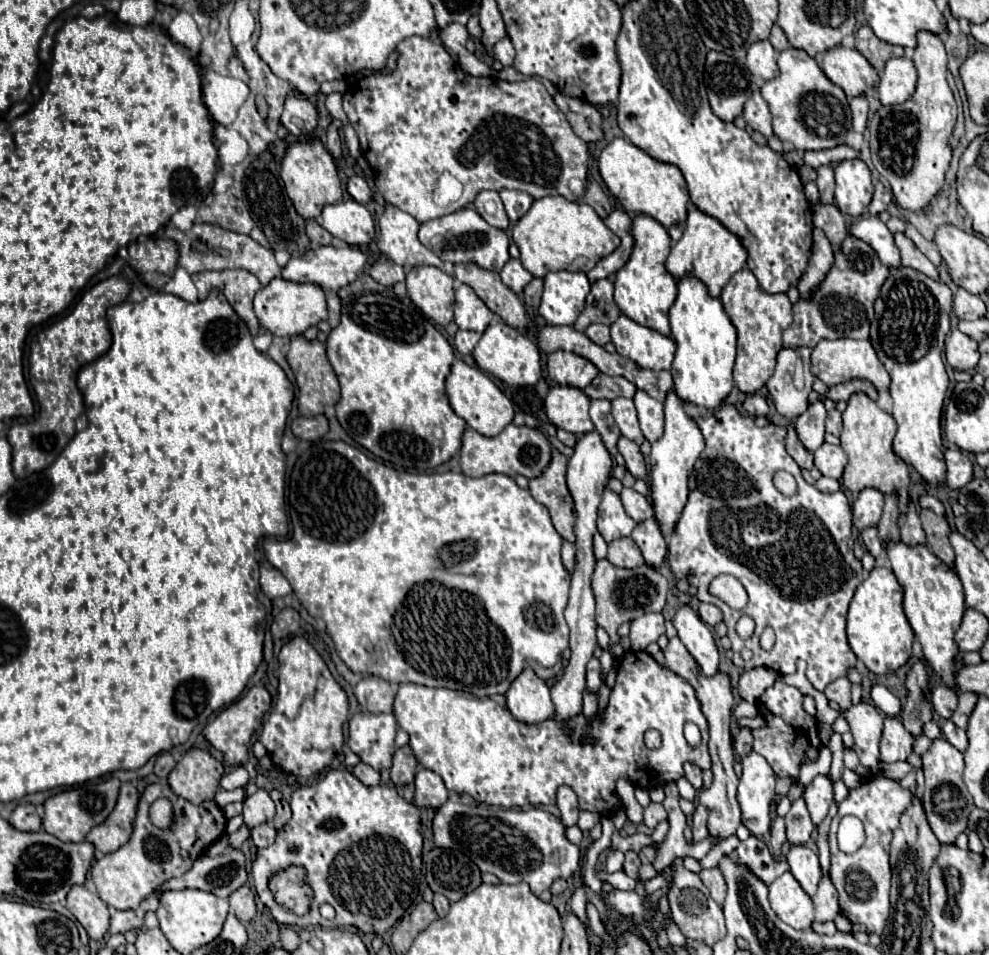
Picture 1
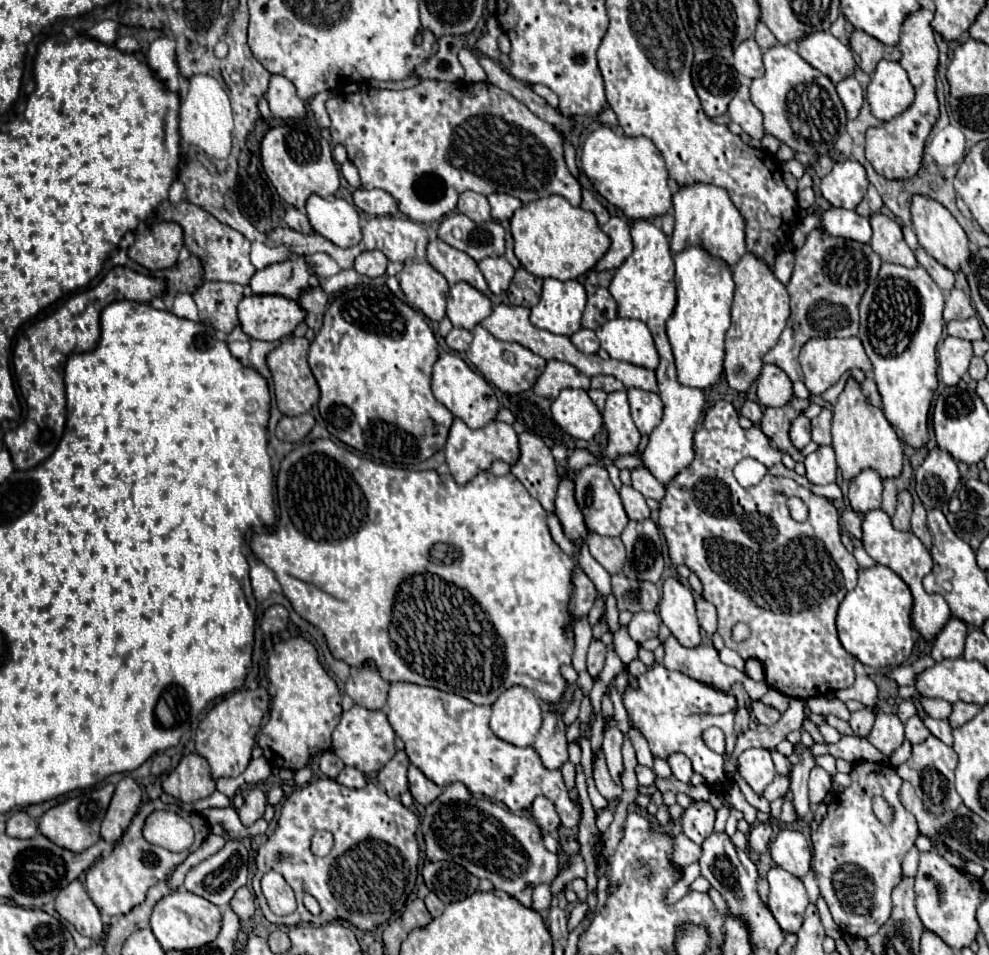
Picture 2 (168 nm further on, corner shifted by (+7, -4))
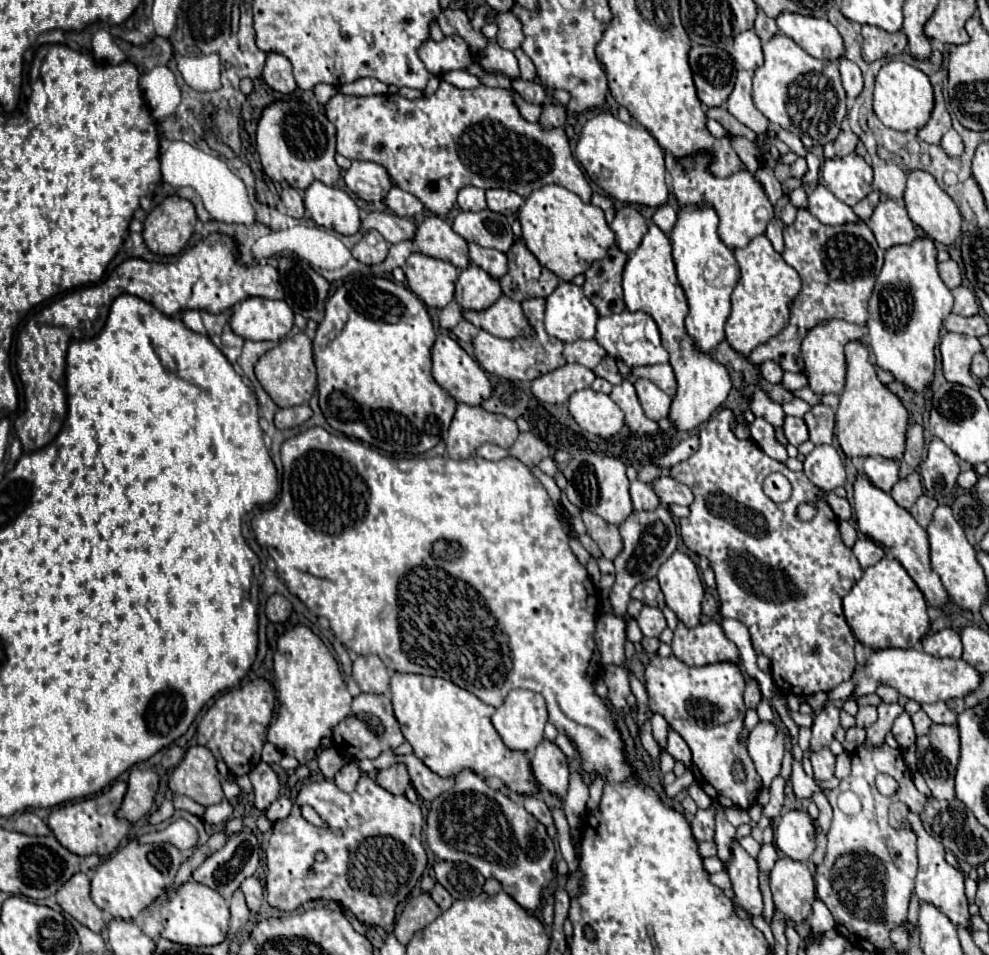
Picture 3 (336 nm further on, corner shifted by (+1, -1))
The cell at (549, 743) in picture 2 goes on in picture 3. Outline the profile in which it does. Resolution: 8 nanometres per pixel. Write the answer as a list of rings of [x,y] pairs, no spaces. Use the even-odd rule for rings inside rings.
[[[542,740],[532,756],[532,772],[536,782],[546,788],[552,796],[564,798],[568,790],[568,760],[564,752],[552,740]]]

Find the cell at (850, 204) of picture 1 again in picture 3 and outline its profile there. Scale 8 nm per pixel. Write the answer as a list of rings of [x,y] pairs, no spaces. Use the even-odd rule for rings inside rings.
[[[858,154],[826,160],[822,166],[824,186],[848,206],[858,204],[872,192],[872,168]]]

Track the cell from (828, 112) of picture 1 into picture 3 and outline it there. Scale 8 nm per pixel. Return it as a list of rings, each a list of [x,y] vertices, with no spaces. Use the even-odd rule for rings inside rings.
[[[776,34],[770,38],[764,46],[764,64],[754,72],[754,104],[756,108],[776,126],[794,132],[806,148],[816,148],[824,146],[830,140],[836,140],[840,134],[840,124],[846,118],[846,92],[840,82],[840,72],[838,72],[838,62],[830,60],[816,60],[808,52],[804,52],[792,38],[784,34]]]

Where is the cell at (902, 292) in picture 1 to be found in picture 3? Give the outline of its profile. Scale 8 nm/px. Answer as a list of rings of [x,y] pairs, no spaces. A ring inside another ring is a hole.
[[[920,238],[908,246],[892,246],[890,250],[886,250],[884,268],[868,302],[868,346],[872,346],[876,354],[878,368],[890,372],[912,392],[926,390],[934,380],[936,346],[940,344],[940,330],[944,326],[944,320],[952,314],[952,306],[954,296],[936,270],[936,248],[932,240]]]

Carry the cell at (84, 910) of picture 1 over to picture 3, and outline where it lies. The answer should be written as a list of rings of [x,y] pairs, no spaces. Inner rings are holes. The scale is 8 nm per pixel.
[[[74,874],[58,892],[56,900],[64,912],[76,918],[82,926],[92,932],[102,932],[106,928],[102,910],[90,898],[90,880],[86,874]]]

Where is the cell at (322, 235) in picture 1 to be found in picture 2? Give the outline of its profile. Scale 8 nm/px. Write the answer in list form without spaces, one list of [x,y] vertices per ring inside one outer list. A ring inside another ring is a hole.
[[[286,207],[286,217],[284,217],[284,221],[286,221],[288,227],[292,227],[294,231],[300,231],[300,233],[308,233],[308,231],[312,231],[306,213],[298,211],[296,207]]]

